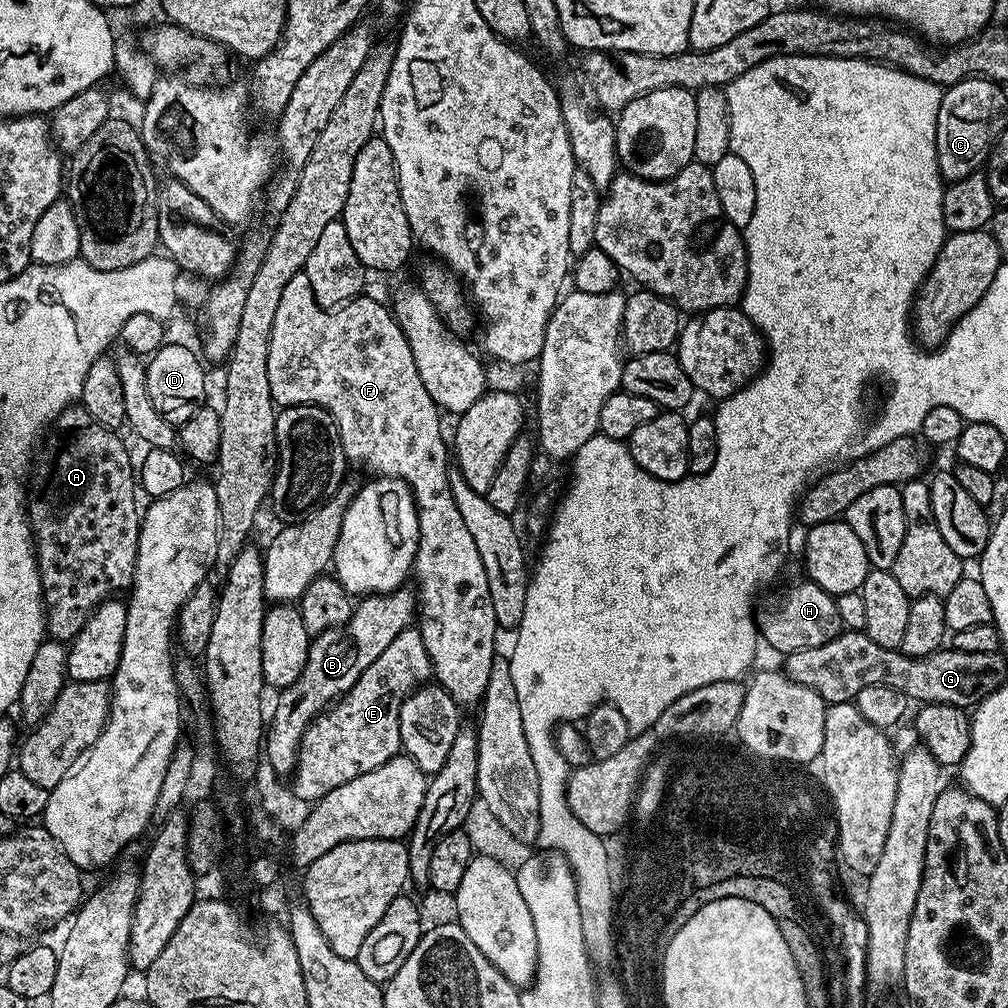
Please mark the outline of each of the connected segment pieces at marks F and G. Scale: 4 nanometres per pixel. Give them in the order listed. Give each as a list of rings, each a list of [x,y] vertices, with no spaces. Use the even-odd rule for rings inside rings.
[[[302,271],[290,278],[286,290],[282,290],[282,299],[278,302],[278,311],[274,318],[274,330],[270,334],[270,350],[266,358],[266,374],[270,378],[270,394],[275,403],[280,406],[289,404],[317,404],[318,407],[326,409],[334,419],[340,431],[344,455],[349,461],[356,464],[368,464],[368,468],[377,477],[393,476],[399,480],[405,480],[412,488],[416,499],[418,520],[420,522],[420,541],[416,551],[416,563],[414,565],[414,580],[420,583],[418,591],[418,627],[422,638],[426,642],[426,650],[432,659],[432,671],[440,687],[456,699],[461,706],[479,705],[484,698],[486,682],[490,682],[490,670],[492,661],[497,659],[496,632],[498,625],[494,618],[494,606],[490,606],[490,586],[486,586],[486,570],[482,566],[482,558],[478,554],[478,546],[474,546],[474,538],[470,538],[470,530],[466,530],[466,522],[462,522],[462,514],[458,510],[458,502],[454,502],[454,494],[450,490],[450,448],[444,445],[444,432],[440,429],[441,409],[431,400],[426,386],[422,386],[422,378],[418,374],[418,366],[414,366],[414,354],[410,350],[410,342],[406,342],[406,334],[400,329],[400,324],[392,315],[387,303],[379,304],[369,294],[361,294],[355,300],[341,304],[335,310],[324,308],[314,298],[314,290],[310,290],[310,278]]]
[[[841,631],[822,646],[794,650],[783,657],[782,671],[789,680],[814,690],[825,705],[851,704],[866,686],[890,686],[909,701],[925,704],[949,704],[965,710],[980,703],[1005,679],[1000,654],[966,654],[951,646],[942,646],[929,656],[908,656],[899,648],[878,646],[874,638],[862,632]]]

